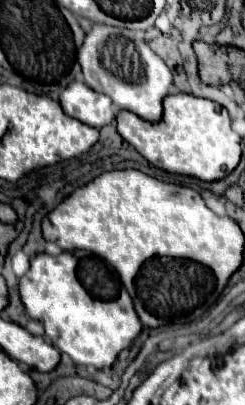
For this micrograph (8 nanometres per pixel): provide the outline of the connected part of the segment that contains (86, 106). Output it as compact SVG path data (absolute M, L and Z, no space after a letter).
M85 82L69 84L59 98L65 114L81 120L87 126L101 128L115 120L115 108L109 96L95 92Z

